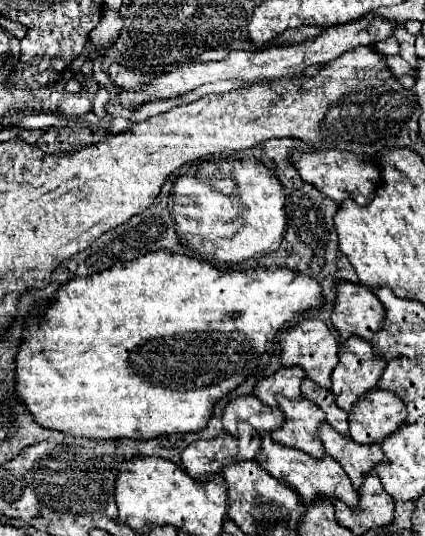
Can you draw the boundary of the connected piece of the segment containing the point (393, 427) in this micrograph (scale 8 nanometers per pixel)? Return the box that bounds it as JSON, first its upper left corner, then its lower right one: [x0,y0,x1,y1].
[350,390,408,444]

